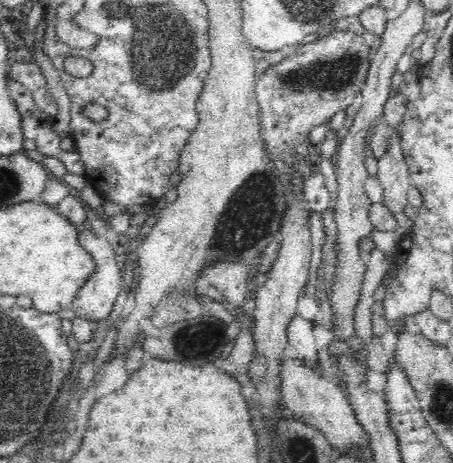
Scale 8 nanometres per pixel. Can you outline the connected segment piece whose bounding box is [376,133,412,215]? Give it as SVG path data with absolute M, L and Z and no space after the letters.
M394 133L386 154L379 160L377 179L383 188L383 204L392 214L402 212L406 205L407 192L412 189L408 180L408 167L401 158L398 134Z

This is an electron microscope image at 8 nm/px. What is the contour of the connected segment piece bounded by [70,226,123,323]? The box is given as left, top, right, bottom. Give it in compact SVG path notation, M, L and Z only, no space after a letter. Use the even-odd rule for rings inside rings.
M80 226L80 231L80 244L94 257L97 267L95 274L92 275L77 292L76 298L74 298L72 304L70 304L70 309L76 312L74 319L84 319L88 322L98 323L101 320L106 320L113 312L116 298L118 298L118 294L120 294L120 290L122 290L122 272L116 261L116 253L114 253L112 245L108 243L106 237L94 232L93 229L88 226Z

